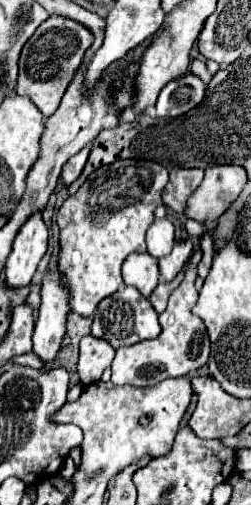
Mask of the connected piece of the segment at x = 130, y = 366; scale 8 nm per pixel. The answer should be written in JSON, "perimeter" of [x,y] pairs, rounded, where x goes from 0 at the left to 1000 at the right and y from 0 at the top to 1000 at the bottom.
{"perimeter":[[[777,499],[749,527],[741,527],[741,539],[733,539],[733,554],[725,562],[685,578],[677,594],[669,594],[669,610],[637,622],[637,642],[645,642],[645,657],[629,669],[614,673],[574,673],[574,677],[550,677],[534,685],[510,685],[510,689],[470,689],[462,697],[462,709],[446,717],[446,760],[518,760],[518,764],[598,764],[598,760],[622,760],[622,756],[645,756],[661,749],[717,749],[717,745],[749,745],[757,737],[781,737],[797,733],[821,717],[829,717],[829,705],[837,705],[837,673],[829,673],[829,657],[805,642],[805,634],[789,626],[765,622],[765,610],[789,594],[789,574],[773,566],[781,558],[781,531],[789,531],[789,519],[805,511],[801,499]]]}

